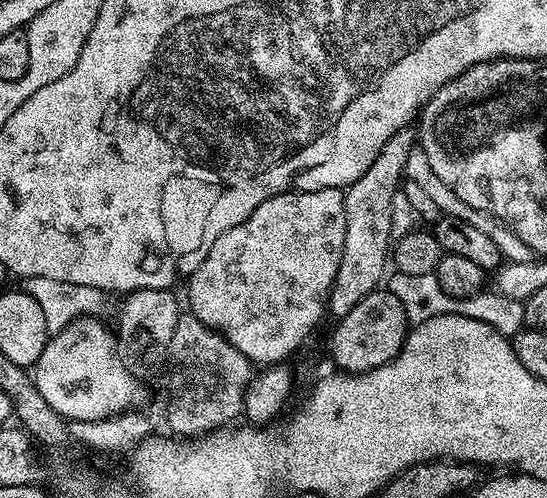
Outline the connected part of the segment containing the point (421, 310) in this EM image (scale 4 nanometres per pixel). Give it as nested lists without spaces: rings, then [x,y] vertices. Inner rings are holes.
[[[395,272],[386,279],[385,286],[393,296],[397,296],[397,300],[401,300],[401,308],[405,310],[405,316],[411,326],[421,324],[425,320],[433,320],[433,316],[456,314],[469,316],[469,320],[481,320],[504,336],[514,336],[524,329],[523,302],[503,294],[480,292],[472,298],[454,298],[449,296],[449,292],[445,292],[445,288],[441,288],[441,284],[437,284],[434,274],[411,276]]]

